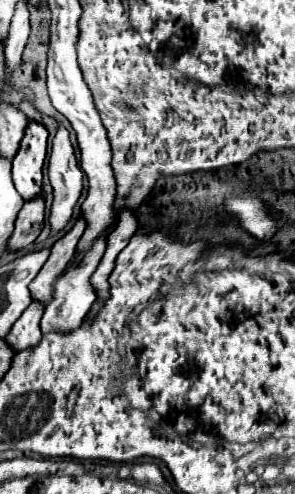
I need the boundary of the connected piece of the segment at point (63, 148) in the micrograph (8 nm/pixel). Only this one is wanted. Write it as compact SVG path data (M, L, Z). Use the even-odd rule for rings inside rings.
M64 126L58 128L58 134L52 142L48 178L54 190L54 202L48 216L50 236L54 236L70 224L74 208L82 196L82 172L76 164L70 134Z

